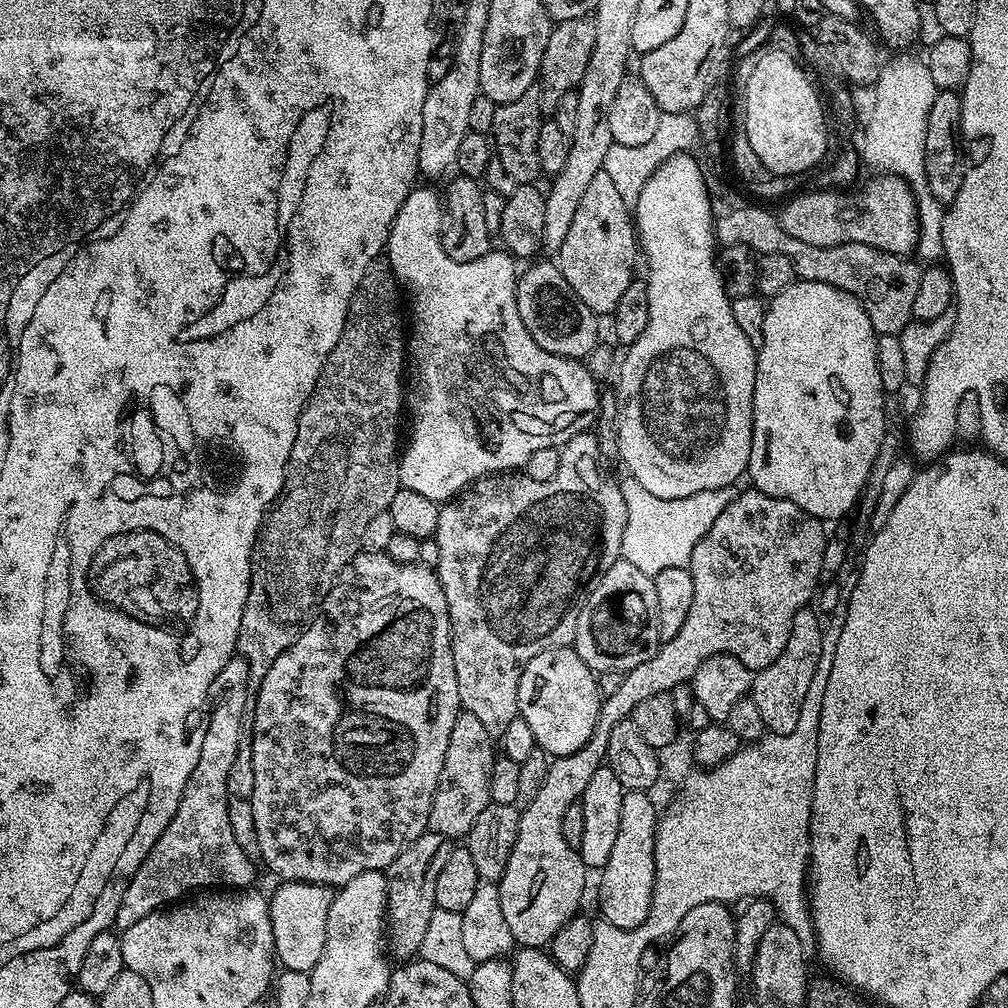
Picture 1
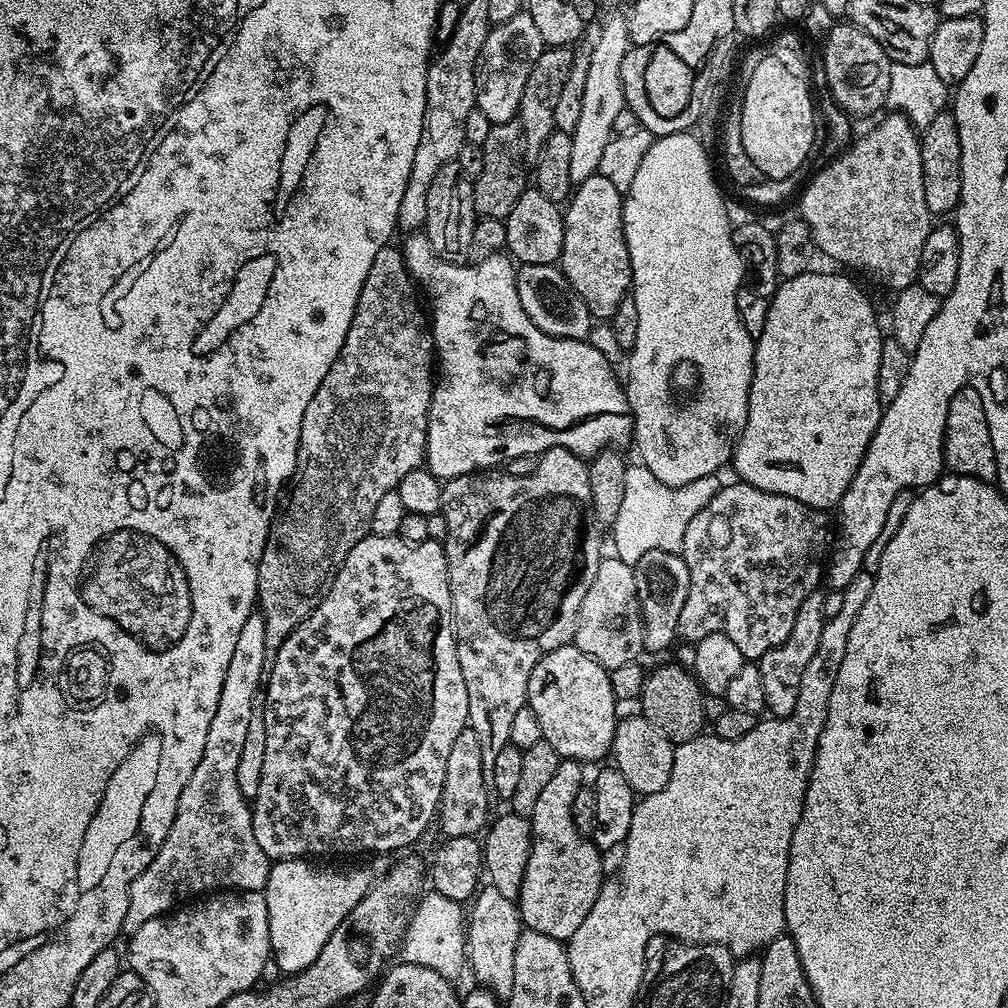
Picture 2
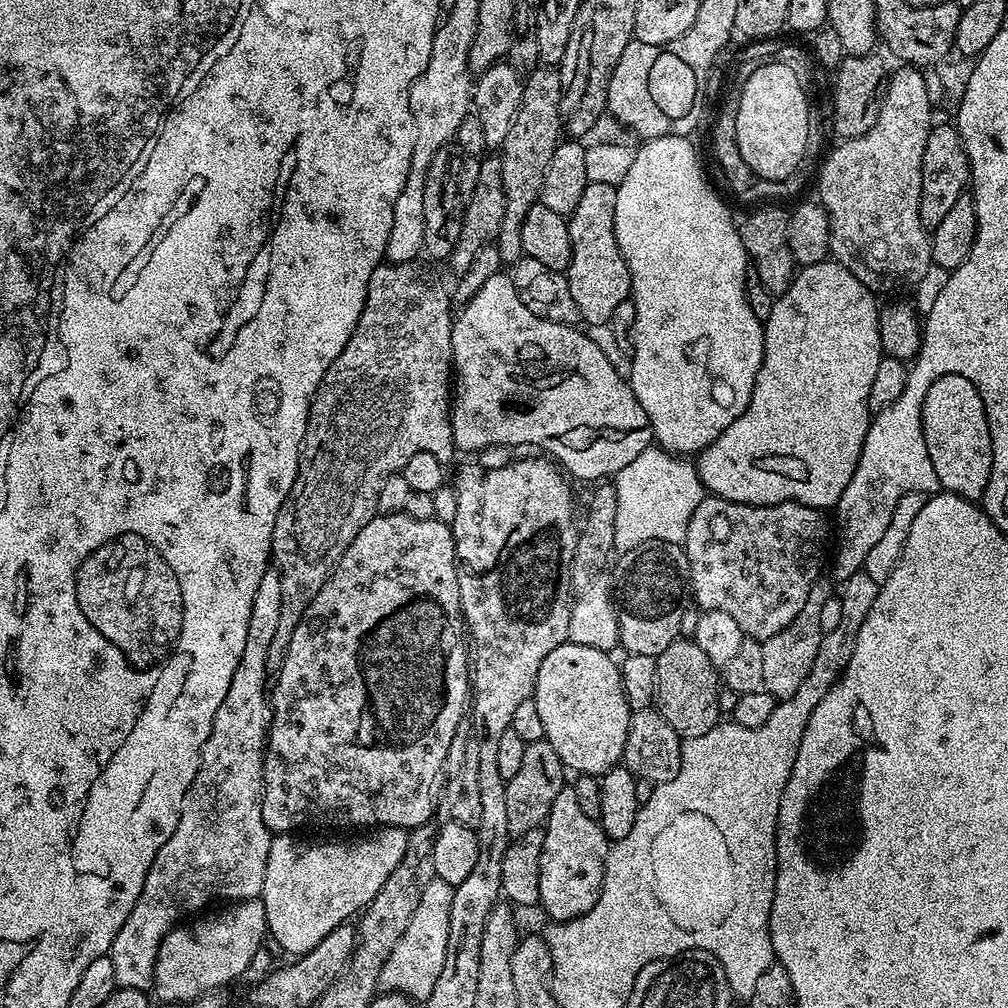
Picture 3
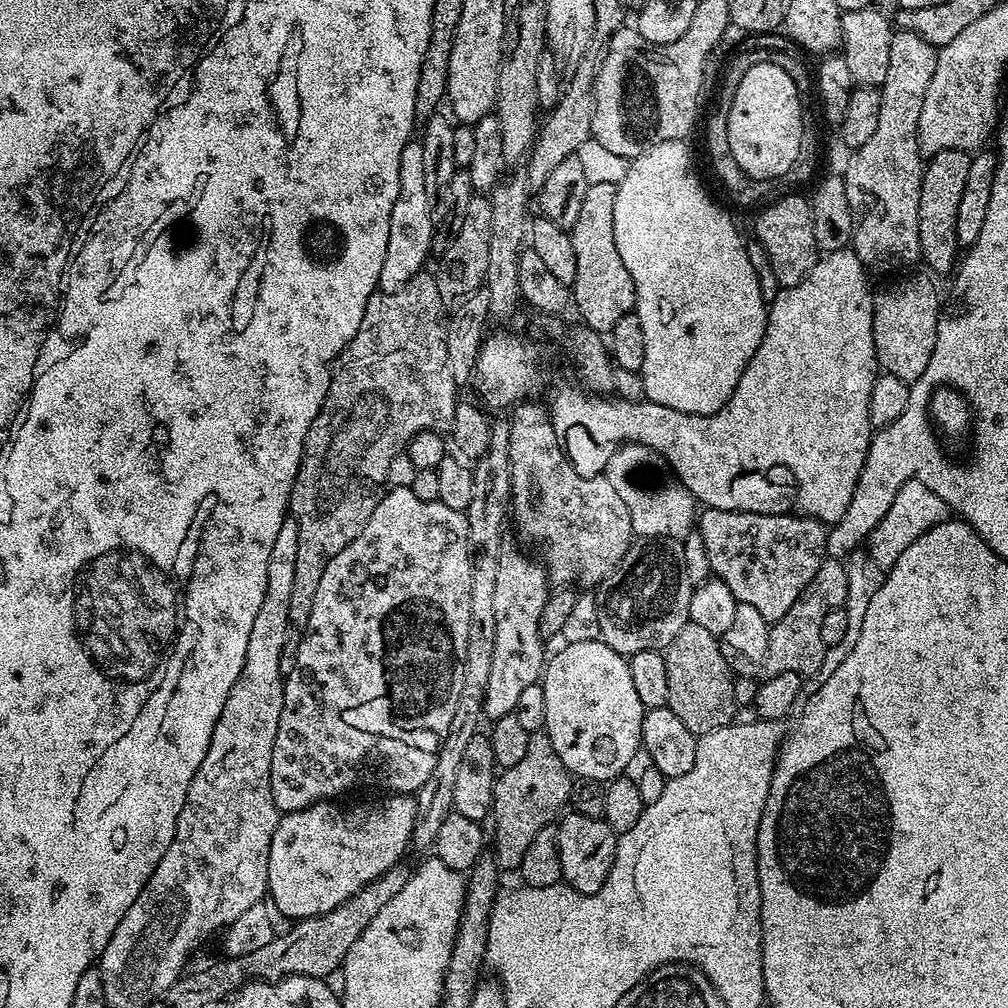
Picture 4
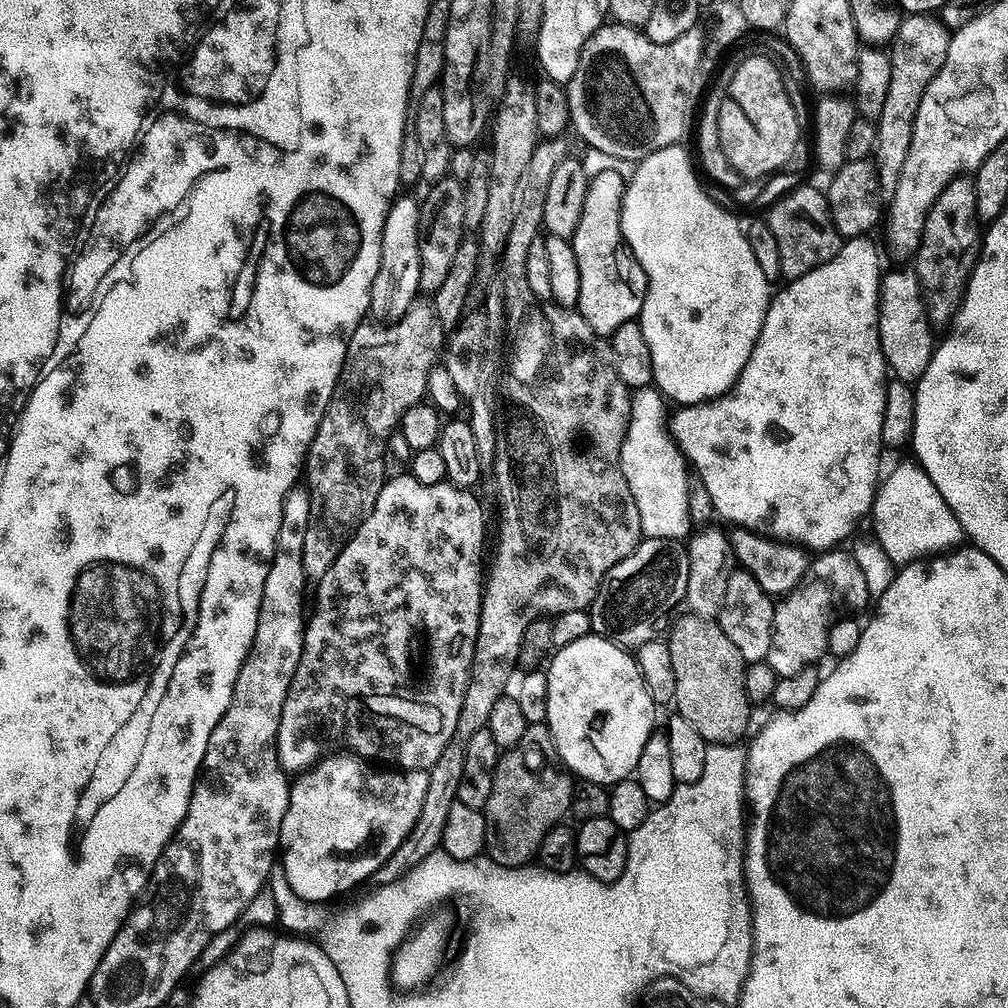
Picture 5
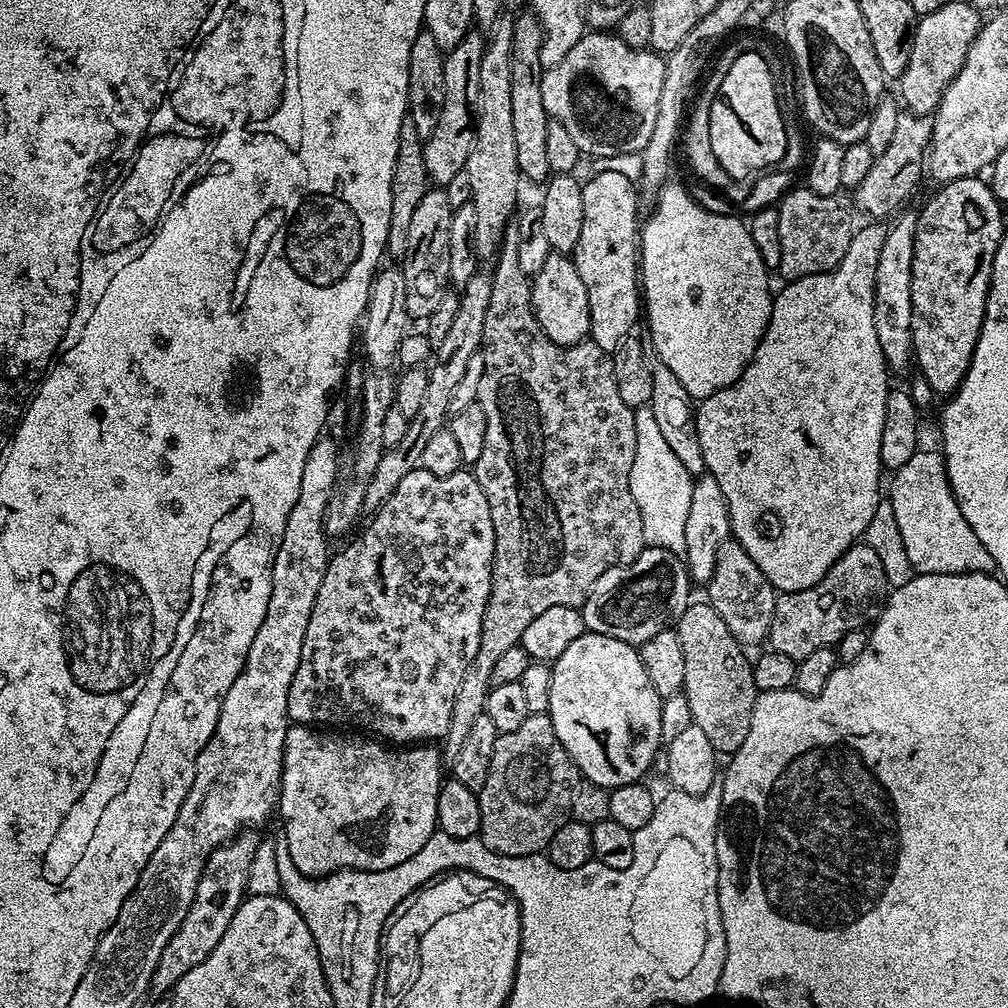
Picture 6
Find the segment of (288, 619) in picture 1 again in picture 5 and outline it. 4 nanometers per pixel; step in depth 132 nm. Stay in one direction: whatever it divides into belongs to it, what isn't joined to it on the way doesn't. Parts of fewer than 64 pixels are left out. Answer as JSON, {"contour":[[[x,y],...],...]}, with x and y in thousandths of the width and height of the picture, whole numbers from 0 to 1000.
{"contour":[[[425,300],[409,302],[392,321],[378,323],[373,319],[362,319],[351,327],[333,386],[312,431],[312,438],[306,443],[304,483],[308,490],[308,518],[304,522],[304,542],[300,542],[300,562],[307,576],[315,577],[323,565],[331,562],[331,554],[335,554],[335,550],[345,541],[353,523],[365,513],[367,506],[371,506],[371,498],[375,498],[375,490],[383,475],[381,443],[389,429],[391,433],[394,428],[399,411],[422,396],[424,371],[434,360],[441,337],[442,327],[435,319],[433,309]]]}

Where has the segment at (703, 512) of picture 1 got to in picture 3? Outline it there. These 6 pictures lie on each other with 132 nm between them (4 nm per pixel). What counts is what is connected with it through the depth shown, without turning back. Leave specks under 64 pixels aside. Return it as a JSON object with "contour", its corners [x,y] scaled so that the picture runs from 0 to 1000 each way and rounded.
{"contour":[[[644,442],[609,473],[613,514],[609,517],[611,544],[622,546],[646,536],[678,541],[688,506],[698,497],[700,485],[686,455]]]}

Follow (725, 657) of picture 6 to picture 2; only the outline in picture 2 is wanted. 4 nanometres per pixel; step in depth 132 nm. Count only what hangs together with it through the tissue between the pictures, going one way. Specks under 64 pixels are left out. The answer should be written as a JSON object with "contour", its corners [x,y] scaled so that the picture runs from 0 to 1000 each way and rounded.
{"contour":[[[675,658],[659,659],[642,668],[639,683],[633,691],[634,705],[668,739],[688,734],[699,725],[700,715],[696,708],[699,686],[694,682],[689,670]]]}

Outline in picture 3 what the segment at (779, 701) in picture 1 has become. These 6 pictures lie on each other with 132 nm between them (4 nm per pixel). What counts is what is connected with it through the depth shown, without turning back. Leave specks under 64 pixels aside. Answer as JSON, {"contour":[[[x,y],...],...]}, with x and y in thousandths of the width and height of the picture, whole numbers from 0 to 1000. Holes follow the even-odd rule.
{"contour":[[[814,573],[808,577],[803,591],[800,593],[800,601],[792,605],[792,613],[780,621],[780,625],[772,625],[764,633],[760,633],[755,638],[757,652],[757,686],[771,692],[781,692],[800,677],[800,673],[806,668],[808,653],[812,653],[812,641],[813,640],[813,610],[815,600],[819,598],[819,593],[827,590],[825,583],[826,576],[821,573]],[[825,578],[825,579],[824,579]]]}

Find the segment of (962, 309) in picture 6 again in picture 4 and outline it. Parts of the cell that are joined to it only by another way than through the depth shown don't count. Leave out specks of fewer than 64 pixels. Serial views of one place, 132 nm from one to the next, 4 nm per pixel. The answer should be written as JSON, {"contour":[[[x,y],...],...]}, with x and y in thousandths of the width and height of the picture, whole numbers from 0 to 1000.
{"contour":[[[935,149],[920,156],[913,176],[913,215],[911,216],[911,236],[916,261],[921,261],[920,269],[943,271],[950,262],[950,243],[948,240],[948,217],[950,203],[958,177],[962,174],[964,155],[954,149]]]}

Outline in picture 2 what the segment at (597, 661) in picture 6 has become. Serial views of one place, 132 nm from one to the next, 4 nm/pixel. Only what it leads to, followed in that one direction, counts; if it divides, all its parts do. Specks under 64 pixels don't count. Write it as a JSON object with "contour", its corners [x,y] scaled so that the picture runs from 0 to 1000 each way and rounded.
{"contour":[[[570,638],[560,639],[554,645],[540,648],[540,652],[530,661],[530,669],[526,669],[524,678],[523,701],[530,704],[534,711],[534,720],[538,720],[538,728],[546,740],[561,754],[595,754],[602,751],[607,744],[607,733],[613,713],[613,696],[609,692],[609,685],[605,681],[604,664],[598,663],[585,649],[577,649]]]}

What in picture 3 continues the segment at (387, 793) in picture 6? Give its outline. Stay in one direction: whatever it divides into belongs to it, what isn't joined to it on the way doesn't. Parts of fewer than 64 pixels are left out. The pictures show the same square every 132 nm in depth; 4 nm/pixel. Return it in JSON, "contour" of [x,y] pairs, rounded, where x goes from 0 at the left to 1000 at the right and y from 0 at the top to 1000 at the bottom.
{"contour":[[[377,819],[366,825],[369,825],[366,829],[357,829],[354,833],[321,833],[318,837],[305,837],[302,833],[294,833],[298,831],[290,827],[271,828],[268,835],[268,847],[264,851],[264,871],[262,872],[260,892],[264,903],[264,915],[266,916],[265,928],[269,932],[271,929],[275,938],[280,943],[287,944],[287,949],[303,948],[305,944],[312,942],[312,938],[315,938],[315,935],[319,935],[319,931],[323,931],[323,927],[327,927],[327,923],[331,923],[339,916],[348,914],[354,906],[364,901],[366,895],[371,891],[371,887],[375,887],[375,883],[379,883],[379,875],[383,875],[383,871],[387,871],[391,859],[395,859],[395,855],[399,855],[399,847],[403,847],[403,835],[405,834],[405,825],[402,822]]]}

